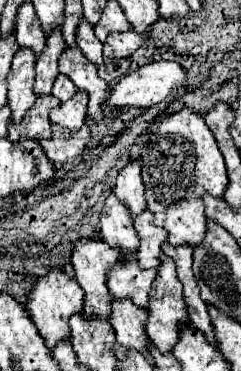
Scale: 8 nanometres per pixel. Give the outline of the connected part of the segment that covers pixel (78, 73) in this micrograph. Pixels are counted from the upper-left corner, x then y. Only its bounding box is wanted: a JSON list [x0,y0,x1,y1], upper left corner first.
[59,48,109,122]

